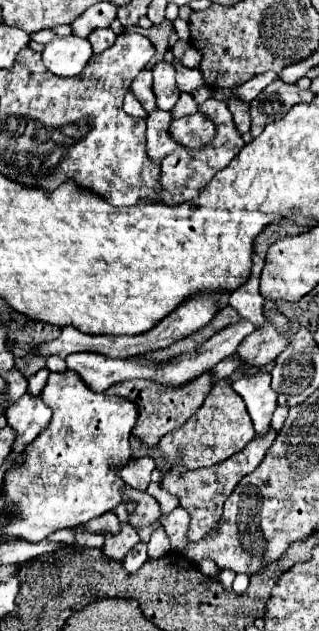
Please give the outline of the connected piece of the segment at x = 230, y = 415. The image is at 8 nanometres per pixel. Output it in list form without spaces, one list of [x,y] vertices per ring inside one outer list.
[[[221,379],[207,395],[207,401],[199,409],[199,413],[195,413],[195,417],[191,417],[183,427],[167,433],[159,441],[157,449],[169,467],[183,465],[187,469],[199,469],[213,467],[239,453],[251,441],[251,437],[255,437],[255,429],[243,405],[243,399],[233,391],[229,379]]]

